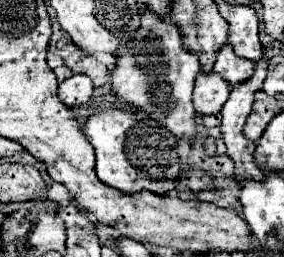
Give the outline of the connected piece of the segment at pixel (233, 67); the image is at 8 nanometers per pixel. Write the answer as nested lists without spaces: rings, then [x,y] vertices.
[[[226,44],[218,52],[218,60],[214,64],[214,72],[220,74],[230,86],[236,86],[236,84],[246,82],[254,74],[254,62],[248,62],[244,58],[238,58],[232,52],[232,46]]]

